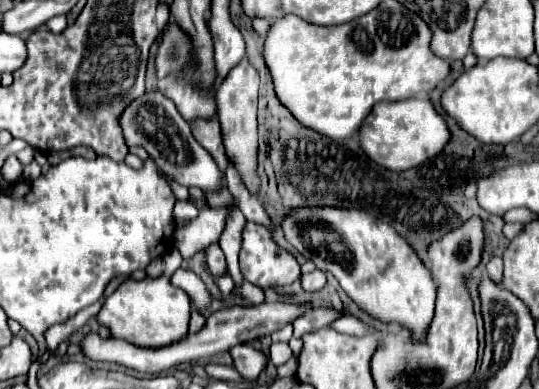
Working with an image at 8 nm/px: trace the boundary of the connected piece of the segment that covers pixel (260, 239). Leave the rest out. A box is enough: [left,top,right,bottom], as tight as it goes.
[239,222,301,290]

